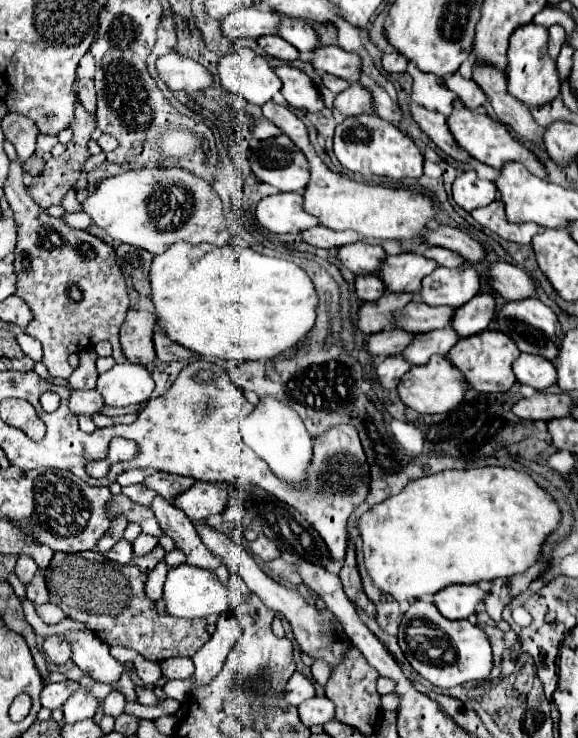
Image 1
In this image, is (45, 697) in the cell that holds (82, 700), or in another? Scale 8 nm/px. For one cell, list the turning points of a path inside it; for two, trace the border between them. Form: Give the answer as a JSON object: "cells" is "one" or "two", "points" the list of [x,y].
{"cells":"two","points":[[62,709],[62,706],[66,703],[66,700],[68,700],[68,698],[70,698],[72,694],[75,694],[76,690],[79,690],[81,687]]}

